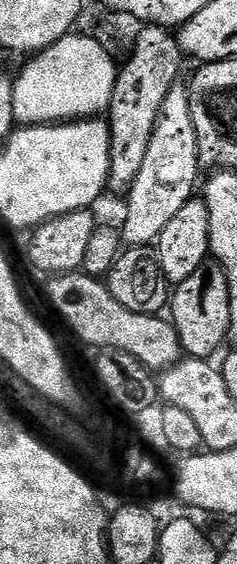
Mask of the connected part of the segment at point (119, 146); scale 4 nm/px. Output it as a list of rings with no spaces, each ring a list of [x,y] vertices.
[[[145,24],[139,28],[141,31],[133,40],[130,54],[123,60],[116,76],[114,93],[106,112],[106,122],[110,129],[110,169],[108,170],[109,192],[120,197],[127,196],[128,190],[134,185],[138,173],[142,170],[142,161],[146,158],[146,149],[150,149],[150,137],[154,133],[154,125],[160,116],[162,101],[170,93],[170,89],[177,86],[180,75],[180,59],[182,52],[173,32],[169,28],[156,24]]]

